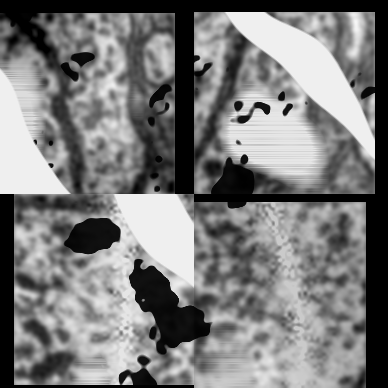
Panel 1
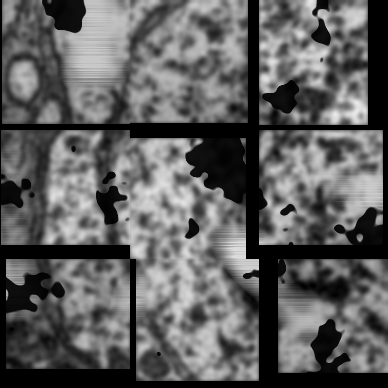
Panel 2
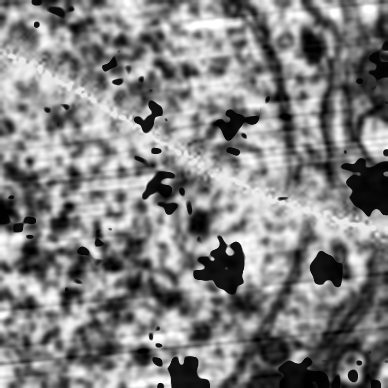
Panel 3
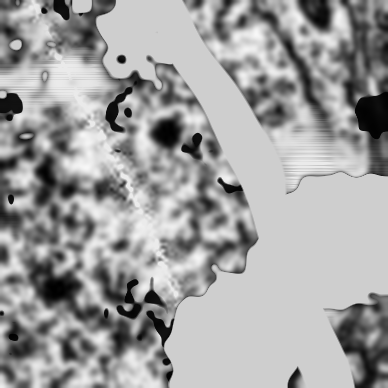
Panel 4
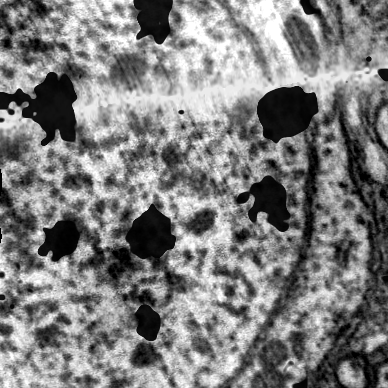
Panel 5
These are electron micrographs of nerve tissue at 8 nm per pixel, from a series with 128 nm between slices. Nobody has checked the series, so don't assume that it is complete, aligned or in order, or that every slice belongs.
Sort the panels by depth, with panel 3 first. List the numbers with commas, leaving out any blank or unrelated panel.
3, 5, 4, 2, 1

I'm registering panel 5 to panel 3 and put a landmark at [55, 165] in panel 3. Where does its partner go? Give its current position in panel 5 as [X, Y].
[60, 160]

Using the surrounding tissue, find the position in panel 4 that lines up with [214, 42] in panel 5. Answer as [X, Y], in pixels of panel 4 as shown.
[242, 25]

